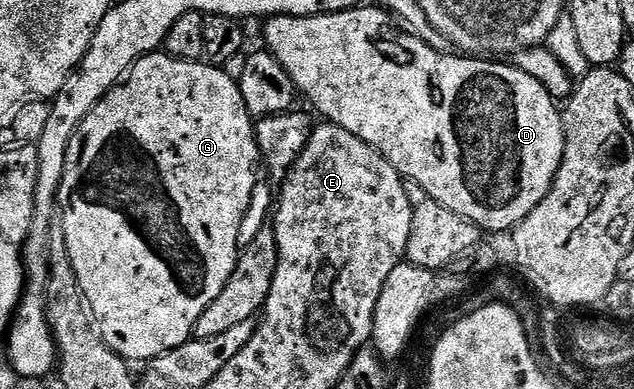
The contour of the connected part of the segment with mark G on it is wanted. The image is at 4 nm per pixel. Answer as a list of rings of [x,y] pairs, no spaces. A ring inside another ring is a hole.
[[[163,51],[148,53],[145,57],[139,57],[132,65],[132,68],[128,70],[120,84],[113,87],[112,90],[97,103],[94,111],[90,111],[90,115],[86,115],[86,119],[82,119],[82,123],[74,131],[74,139],[70,139],[70,147],[66,151],[66,167],[60,180],[58,223],[64,232],[66,251],[70,255],[70,263],[74,263],[74,275],[78,275],[78,283],[82,287],[86,299],[90,299],[90,307],[94,311],[94,319],[102,331],[102,339],[119,357],[123,357],[124,360],[129,363],[135,363],[135,361],[148,361],[148,363],[152,363],[162,354],[174,351],[174,347],[182,347],[182,343],[193,340],[196,332],[196,324],[202,315],[202,311],[206,311],[206,307],[210,307],[210,303],[214,303],[214,299],[218,299],[218,295],[222,295],[222,287],[226,287],[226,283],[230,279],[230,275],[236,266],[236,259],[242,252],[240,228],[244,225],[244,212],[251,207],[252,196],[256,193],[256,161],[259,162],[260,160],[260,148],[256,146],[256,126],[254,124],[254,118],[252,114],[249,113],[246,103],[242,99],[239,81],[230,79],[230,76],[227,75],[227,69],[209,65],[203,60],[183,61]]]

